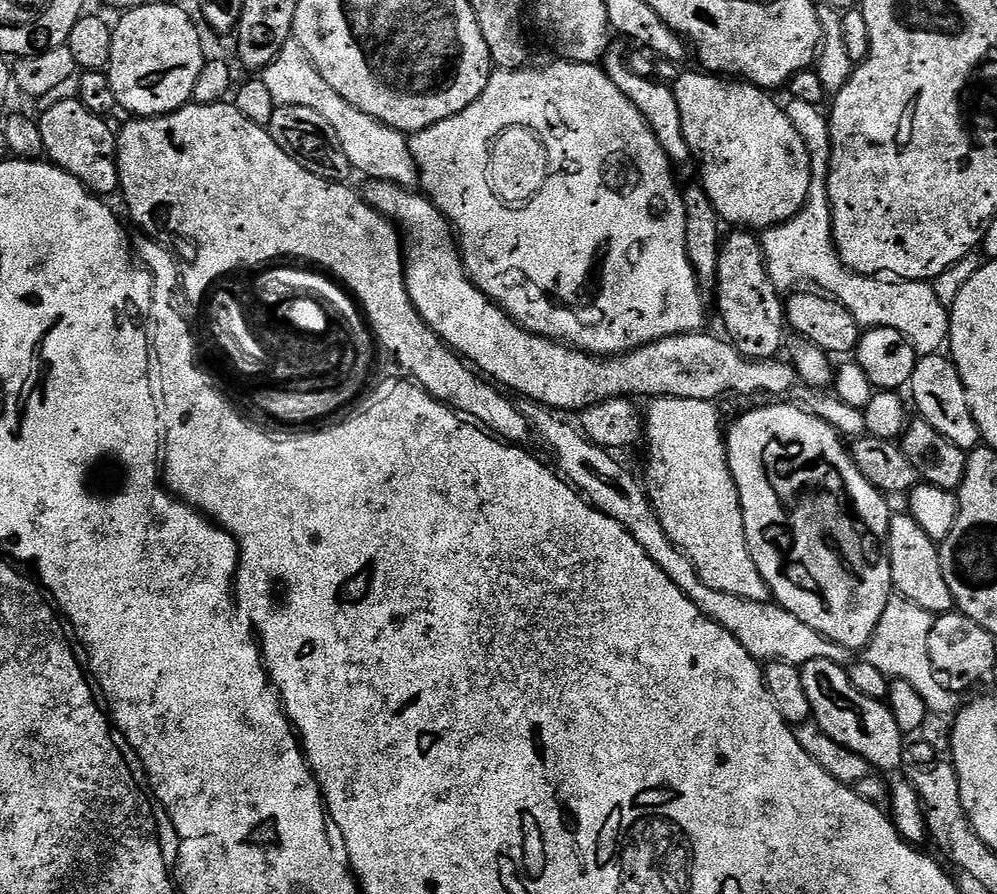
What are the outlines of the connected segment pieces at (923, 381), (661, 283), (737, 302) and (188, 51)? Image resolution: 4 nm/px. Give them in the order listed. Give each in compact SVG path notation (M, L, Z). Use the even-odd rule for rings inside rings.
M937 354L934 356L919 357L914 366L910 393L916 403L919 419L930 422L938 434L945 436L954 446L971 450L981 447L980 431L972 417L968 392L964 389L962 378L956 369L956 363L947 355Z
M295 38L288 40L282 46L282 54L262 69L262 79L277 106L306 106L322 114L334 126L334 134L338 134L353 169L364 178L415 189L417 172L423 195L448 219L456 233L468 277L526 331L561 342L575 341L575 336L637 336L637 341L655 342L664 336L701 331L705 327L705 293L686 254L684 194L672 177L674 169L666 150L662 150L638 106L614 86L603 67L556 63L560 64L548 64L541 72L533 66L493 71L486 90L466 110L426 130L411 133L410 139L350 106L318 74L314 62ZM504 124L532 124L548 140L552 177L547 179L547 188L532 207L505 211L496 194L484 184L488 136L499 132Z
M732 230L723 237L716 275L716 308L724 319L727 339L746 358L774 360L781 355L786 333L786 304L766 270L759 235L748 230Z
M149 2L146 6L138 6L137 8L127 9L123 13L124 16L120 21L115 21L112 29L112 45L110 46L110 62L107 66L108 77L110 78L110 86L114 86L114 98L117 105L121 109L125 108L126 111L132 112L133 117L143 118L145 116L169 116L171 112L177 112L183 108L185 104L192 100L194 94L194 85L198 82L198 74L202 74L202 66L206 59L204 53L204 44L200 41L200 32L196 29L194 21L188 17L188 12L184 8L179 8L176 4L156 4L156 2Z

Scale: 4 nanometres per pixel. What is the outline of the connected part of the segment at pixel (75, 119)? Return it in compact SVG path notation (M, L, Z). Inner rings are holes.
M79 98L60 100L52 104L44 113L39 113L40 129L42 130L42 146L44 156L51 163L57 164L66 174L78 178L101 198L108 198L120 187L120 175L116 165L116 137L105 117L94 114Z

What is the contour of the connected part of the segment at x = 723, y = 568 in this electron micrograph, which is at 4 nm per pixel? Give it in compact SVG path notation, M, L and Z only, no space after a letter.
M657 397L649 404L644 431L645 441L648 440L644 485L667 536L691 558L697 574L706 586L710 586L710 590L722 590L750 602L769 603L772 591L762 574L758 574L758 566L746 542L744 511L741 510L740 496L729 470L727 441L723 429L720 430L716 406L707 400L672 397Z

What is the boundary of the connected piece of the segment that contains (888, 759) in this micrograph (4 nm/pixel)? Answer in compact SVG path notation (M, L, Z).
M835 659L806 662L800 668L802 684L812 707L811 719L834 742L842 742L854 754L862 754L873 769L889 774L904 760L904 736L896 716L887 703L866 698L850 686L850 678L843 667L836 665Z

